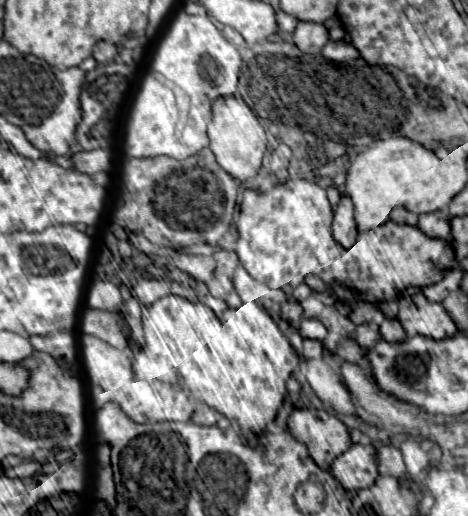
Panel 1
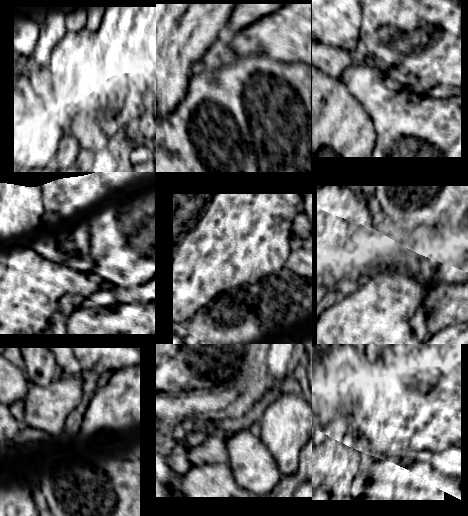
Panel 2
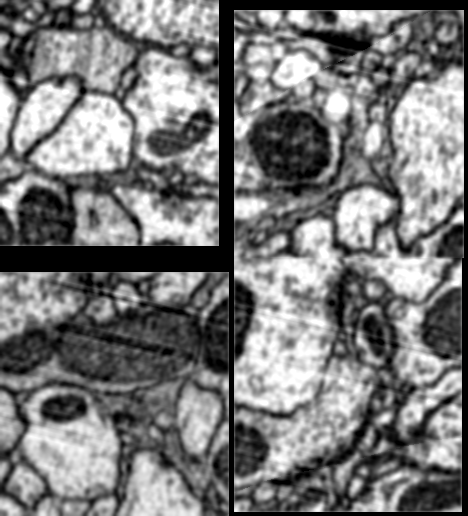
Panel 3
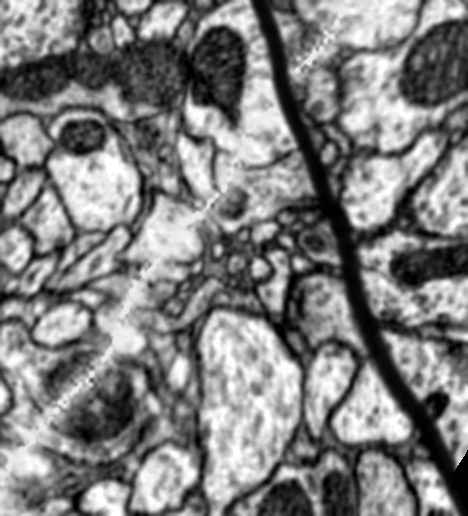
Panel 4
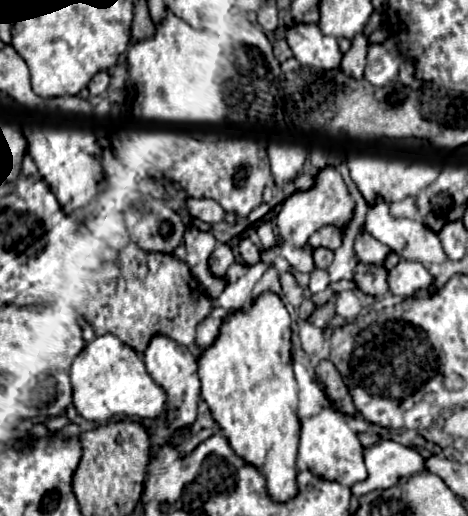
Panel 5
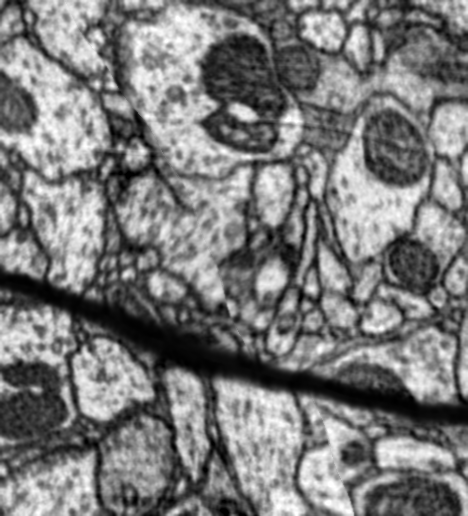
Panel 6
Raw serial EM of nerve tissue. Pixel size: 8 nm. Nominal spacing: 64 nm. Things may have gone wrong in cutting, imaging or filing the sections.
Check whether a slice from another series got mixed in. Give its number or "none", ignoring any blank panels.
none

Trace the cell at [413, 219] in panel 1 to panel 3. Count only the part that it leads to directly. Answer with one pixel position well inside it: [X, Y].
[72, 510]

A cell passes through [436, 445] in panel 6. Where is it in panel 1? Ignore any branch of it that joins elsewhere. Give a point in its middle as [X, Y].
[357, 470]

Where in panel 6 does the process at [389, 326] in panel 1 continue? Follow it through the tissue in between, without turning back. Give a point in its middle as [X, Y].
[340, 312]

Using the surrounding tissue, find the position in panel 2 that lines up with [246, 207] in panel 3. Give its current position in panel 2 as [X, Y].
[169, 408]

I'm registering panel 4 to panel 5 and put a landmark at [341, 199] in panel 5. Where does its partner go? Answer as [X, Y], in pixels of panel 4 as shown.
[159, 230]

